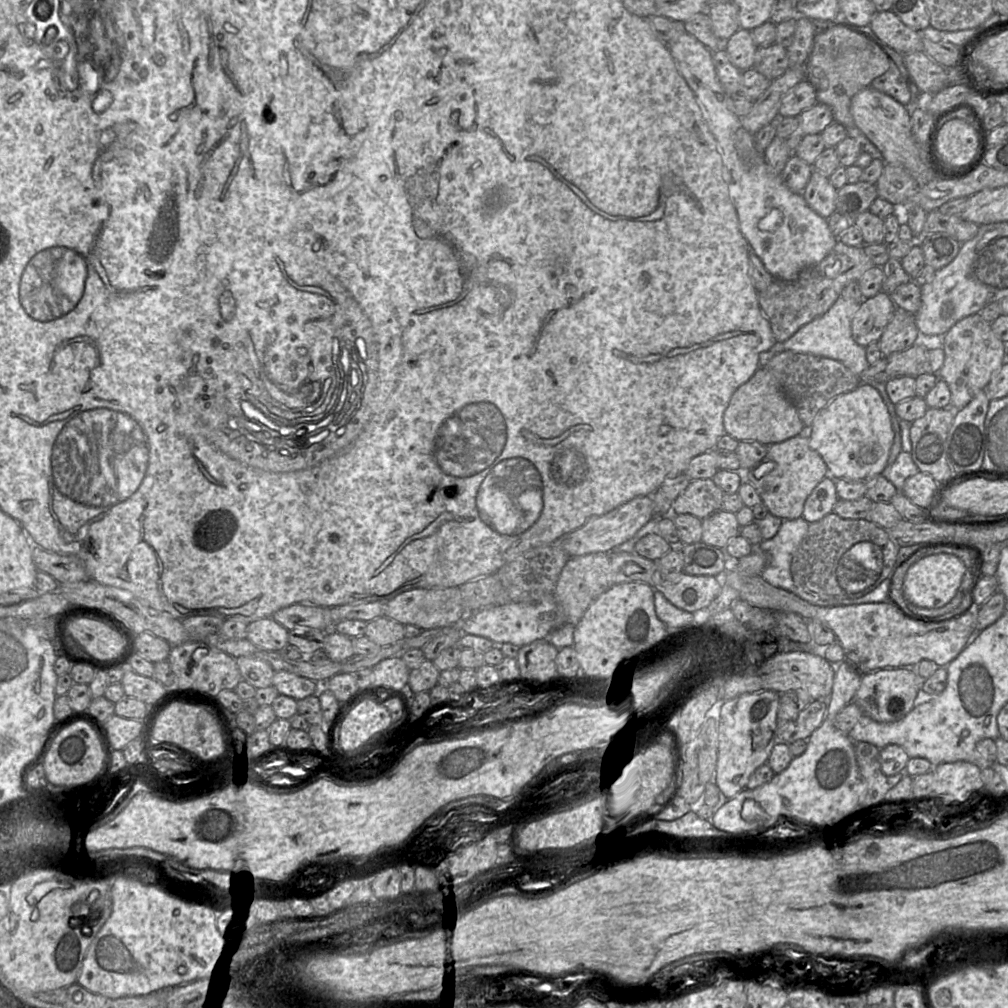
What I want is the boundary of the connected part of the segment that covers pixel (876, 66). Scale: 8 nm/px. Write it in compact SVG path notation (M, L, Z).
M828 22L817 32L811 52L804 65L805 79L813 86L817 102L827 105L835 122L853 127L852 97L870 86L872 81L889 69L889 57L875 42L845 24Z

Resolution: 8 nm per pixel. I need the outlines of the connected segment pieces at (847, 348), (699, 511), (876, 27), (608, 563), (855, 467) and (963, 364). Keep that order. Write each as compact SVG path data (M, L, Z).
M839 297L825 314L802 326L786 341L776 341L769 350L760 353L760 367L764 367L775 355L789 350L836 360L853 374L859 376L870 366L866 359L865 347L858 345L852 337L852 320L859 307L859 302L848 301Z
M712 478L692 480L674 500L670 514L691 514L705 519L721 509L724 494Z
M891 10L876 11L869 26L881 41L902 55L922 50L921 34L906 26Z
M598 552L570 557L557 580L553 597L563 609L567 623L577 624L589 605L602 593L620 583L643 582L661 592L680 610L694 613L707 608L719 594L726 578L726 571L714 576L692 576L684 572L670 572L655 561L627 552Z
M863 383L852 391L836 396L821 409L807 429L807 435L810 447L818 452L826 463L828 476L844 480L869 480L882 474L887 466L894 439L891 417L881 395L876 388Z
M979 313L961 319L944 335L944 363L937 376L950 389L950 407L953 410L964 408L976 394L986 388L1006 361L1006 349L1007 345L995 335L991 323Z

